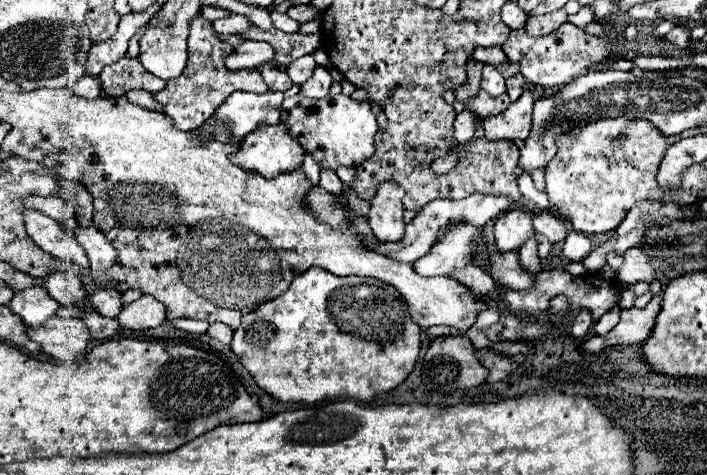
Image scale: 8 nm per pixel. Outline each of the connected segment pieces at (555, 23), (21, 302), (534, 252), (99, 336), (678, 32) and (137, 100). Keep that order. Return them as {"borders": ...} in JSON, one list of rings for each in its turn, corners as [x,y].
{"borders":[[[[560,8],[558,12],[534,16],[534,18],[530,16],[526,22],[526,32],[530,32],[530,36],[546,36],[554,32],[554,28],[560,28],[564,22],[566,22],[566,10]]],[[[30,288],[16,292],[8,308],[22,318],[26,326],[38,326],[58,312],[58,302],[46,294],[46,288]]],[[[532,236],[522,248],[520,248],[520,262],[526,270],[530,272],[538,272],[542,270],[542,262],[538,258],[538,242],[536,242],[536,236]]],[[[84,310],[82,314],[82,320],[86,322],[90,334],[94,340],[108,340],[108,338],[114,338],[116,332],[118,332],[118,322],[114,318],[104,318],[102,314],[98,312],[92,312],[92,310]]],[[[678,24],[674,30],[670,30],[668,32],[668,36],[666,36],[670,42],[674,42],[674,44],[678,44],[680,48],[686,48],[686,44],[688,44],[688,40],[690,40],[690,28],[688,26],[682,26],[682,24]]],[[[130,90],[130,92],[126,94],[126,98],[128,98],[132,104],[140,106],[140,108],[162,112],[162,106],[160,106],[160,104],[154,100],[154,96],[152,96],[150,92],[146,92],[146,90]]]]}

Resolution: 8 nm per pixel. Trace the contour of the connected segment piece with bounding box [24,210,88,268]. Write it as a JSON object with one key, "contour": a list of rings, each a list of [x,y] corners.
{"contour":[[[26,210],[24,224],[26,224],[26,232],[32,236],[32,240],[38,246],[42,246],[44,252],[50,252],[52,256],[62,260],[70,260],[84,268],[88,266],[84,248],[56,220],[44,216],[38,210]]]}

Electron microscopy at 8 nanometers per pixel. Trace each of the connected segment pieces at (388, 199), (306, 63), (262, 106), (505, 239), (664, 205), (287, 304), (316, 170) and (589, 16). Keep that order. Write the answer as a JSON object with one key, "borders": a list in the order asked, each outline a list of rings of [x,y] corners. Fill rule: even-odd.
{"borders":[[[[382,182],[378,186],[376,196],[372,198],[370,208],[370,228],[374,236],[382,242],[388,240],[402,240],[404,236],[404,220],[402,220],[402,196],[404,190],[396,182]]],[[[308,54],[308,56],[300,58],[300,60],[294,60],[294,62],[286,68],[286,72],[288,72],[288,76],[290,76],[290,80],[292,80],[294,84],[302,84],[306,78],[312,76],[314,68],[316,68],[314,54]]],[[[234,92],[226,98],[222,108],[214,112],[216,120],[216,136],[218,140],[244,140],[246,134],[254,132],[260,124],[278,124],[280,120],[280,104],[284,100],[282,92]],[[226,122],[232,122],[232,132],[224,130]]],[[[510,210],[496,218],[494,236],[500,252],[518,250],[532,236],[532,214],[524,210]]],[[[662,200],[638,202],[624,218],[624,222],[614,230],[612,250],[606,254],[608,264],[614,270],[618,270],[624,252],[632,246],[638,246],[648,228],[664,228],[676,220],[684,220],[686,210],[688,206],[680,206],[676,202],[662,202]]],[[[310,268],[302,274],[298,274],[290,288],[278,296],[278,300],[270,300],[266,304],[262,304],[260,308],[256,308],[254,312],[242,316],[242,324],[238,330],[234,330],[234,340],[232,340],[232,350],[234,354],[242,360],[242,364],[248,368],[248,372],[254,376],[256,384],[266,390],[270,396],[274,396],[280,402],[294,402],[294,404],[316,404],[316,402],[324,402],[324,400],[338,400],[338,398],[350,398],[350,400],[358,400],[358,402],[370,402],[376,394],[382,392],[390,392],[394,390],[398,384],[402,384],[406,380],[406,376],[412,372],[418,352],[420,352],[420,326],[414,324],[410,312],[408,312],[408,304],[394,292],[394,288],[374,280],[374,278],[358,278],[358,276],[334,276],[322,268]]],[[[307,153],[305,155],[300,169],[306,174],[313,185],[319,184],[321,168],[319,164],[315,162],[311,154]]],[[[588,6],[582,7],[577,14],[568,16],[568,22],[573,23],[579,28],[585,28],[593,21],[594,13]]]]}

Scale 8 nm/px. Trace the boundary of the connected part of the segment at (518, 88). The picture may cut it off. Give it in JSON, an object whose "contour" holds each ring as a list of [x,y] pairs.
{"contour":[[[516,74],[516,76],[508,78],[508,80],[506,80],[506,86],[508,86],[508,96],[510,96],[510,100],[516,102],[516,100],[520,98],[520,94],[524,92],[524,76]]]}

